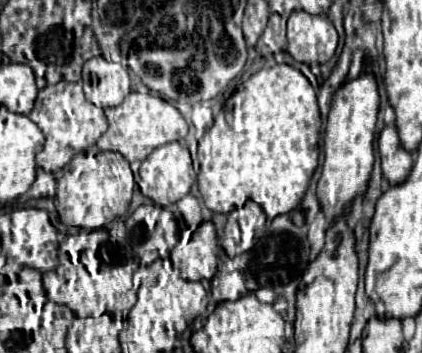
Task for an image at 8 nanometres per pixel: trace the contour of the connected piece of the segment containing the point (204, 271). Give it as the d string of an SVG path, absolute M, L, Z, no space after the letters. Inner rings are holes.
M211 221L200 224L193 233L187 249L176 257L170 251L170 259L186 280L211 280L217 272L217 234Z

